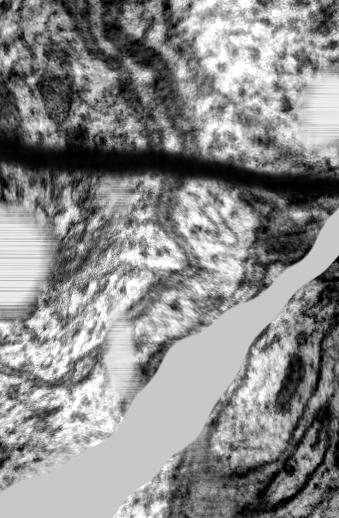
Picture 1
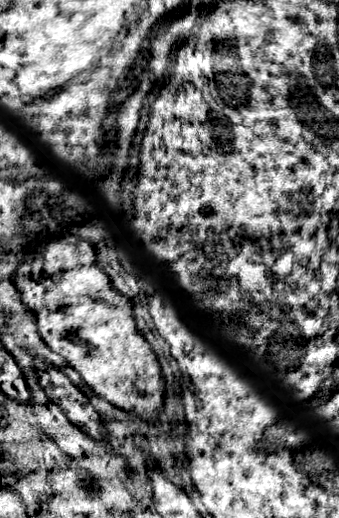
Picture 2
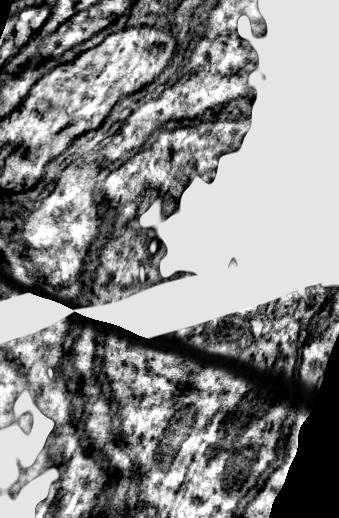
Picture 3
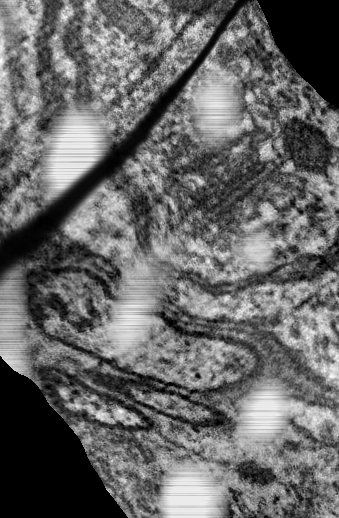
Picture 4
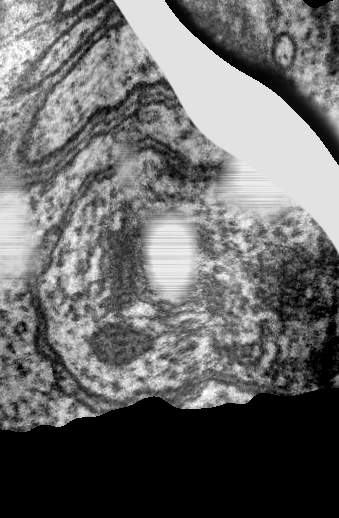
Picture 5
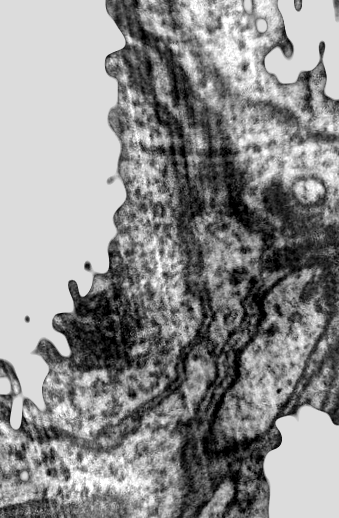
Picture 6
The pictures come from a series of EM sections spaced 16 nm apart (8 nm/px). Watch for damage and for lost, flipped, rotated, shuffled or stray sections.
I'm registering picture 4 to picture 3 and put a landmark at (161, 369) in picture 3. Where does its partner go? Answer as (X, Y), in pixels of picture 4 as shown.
(140, 87)

